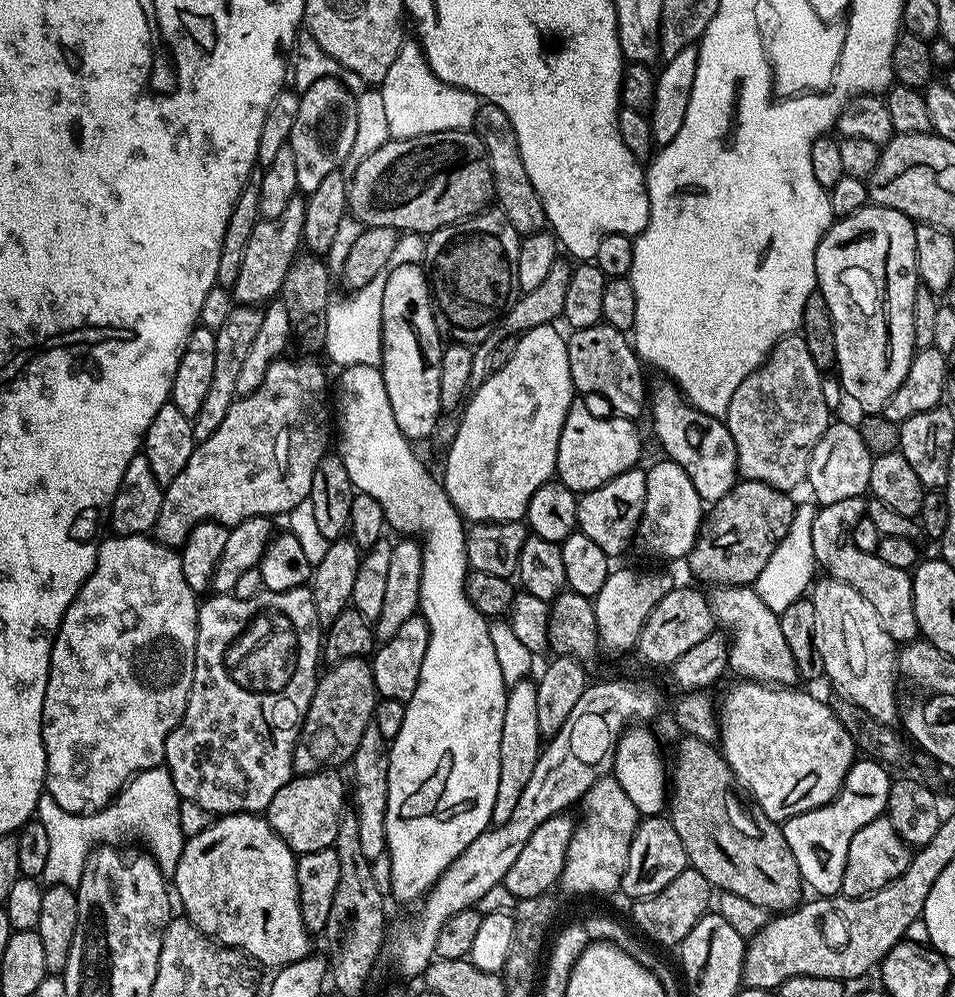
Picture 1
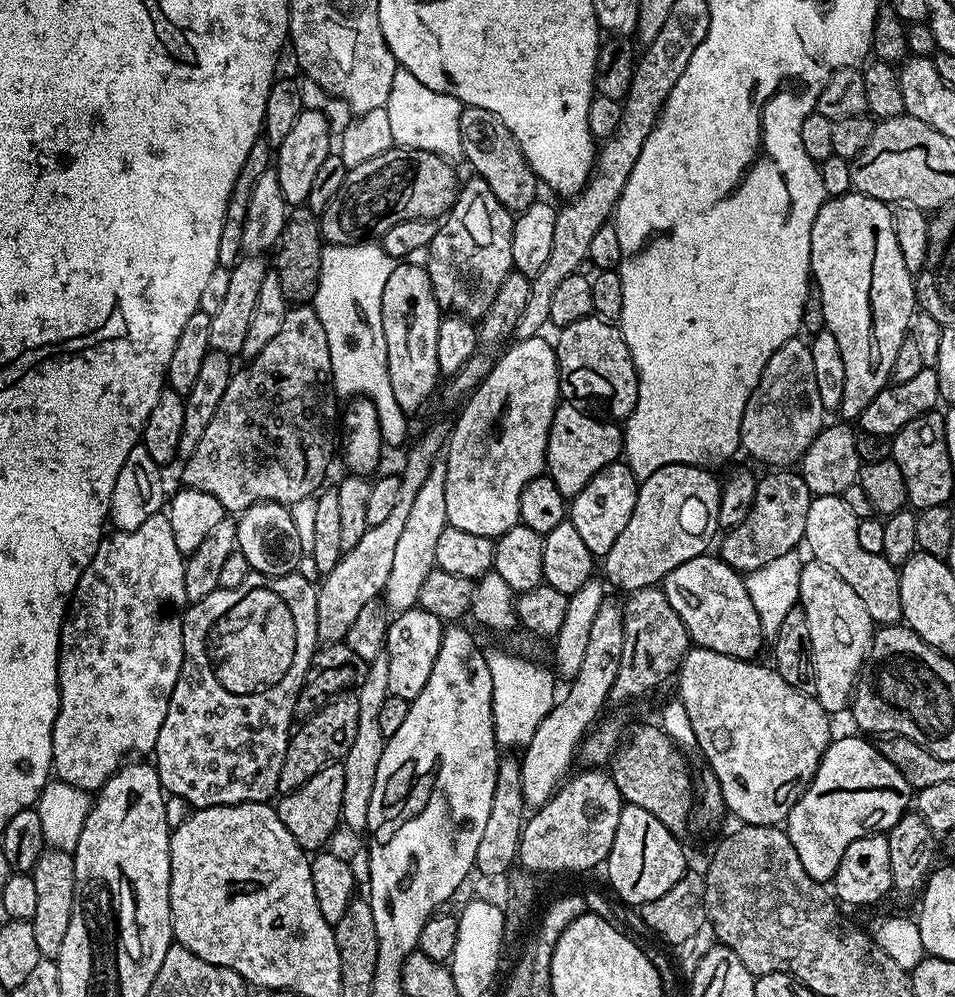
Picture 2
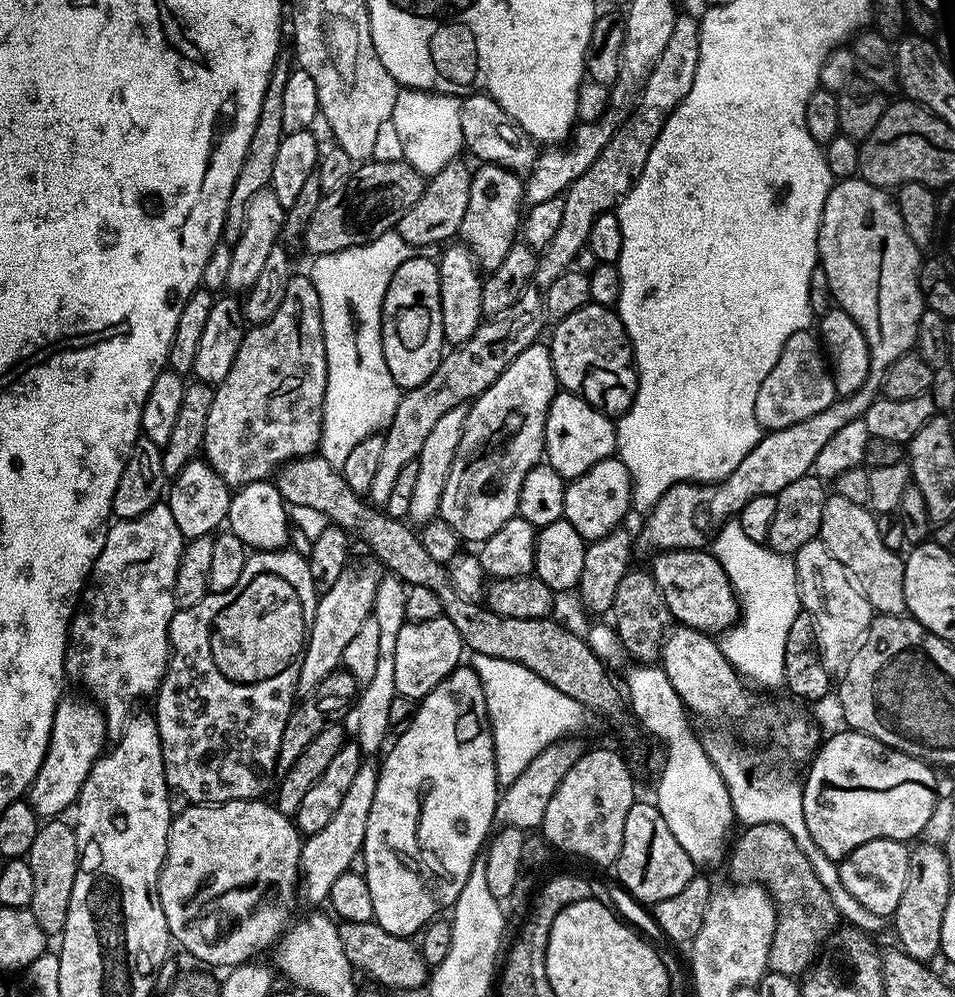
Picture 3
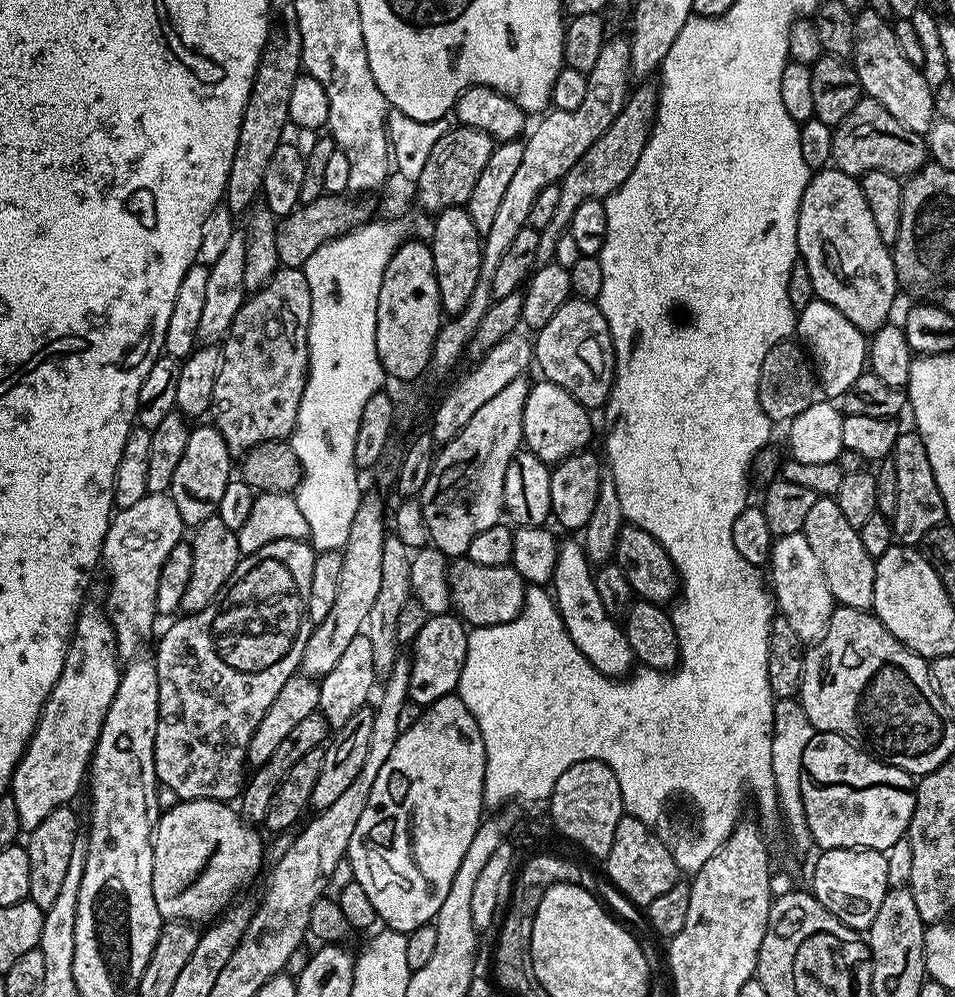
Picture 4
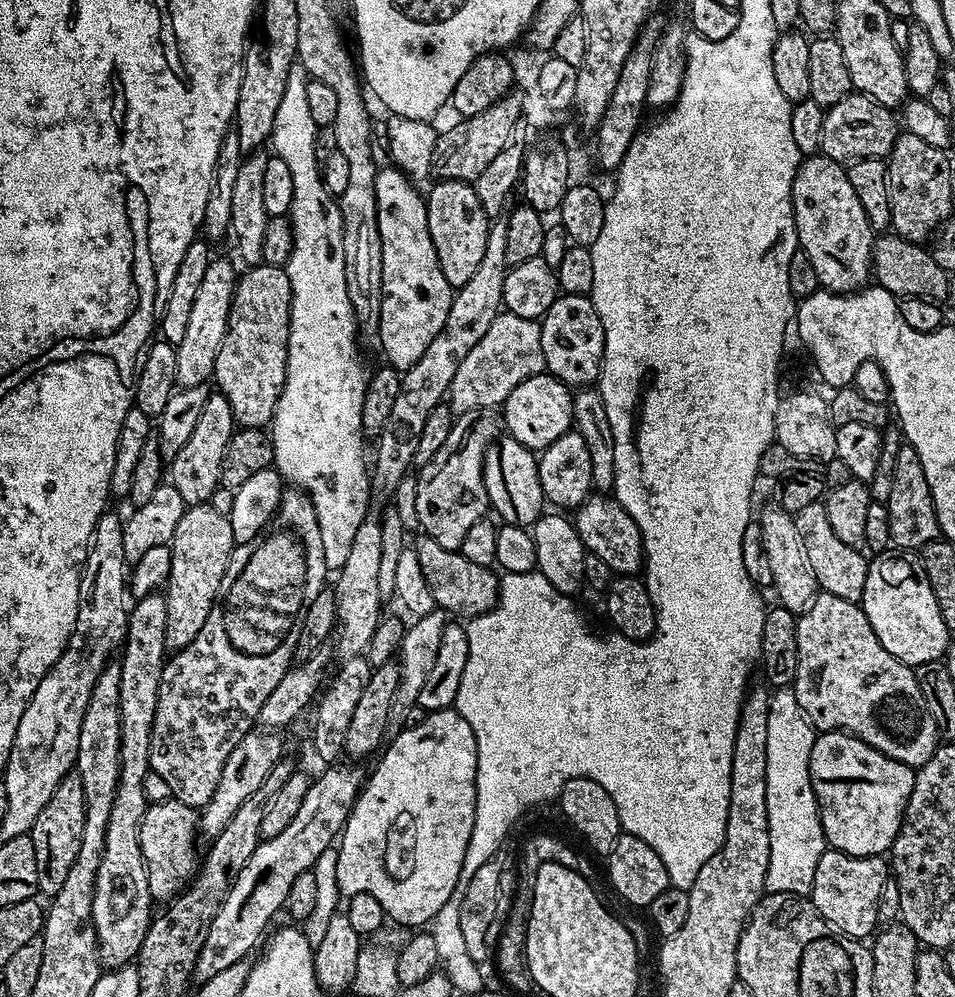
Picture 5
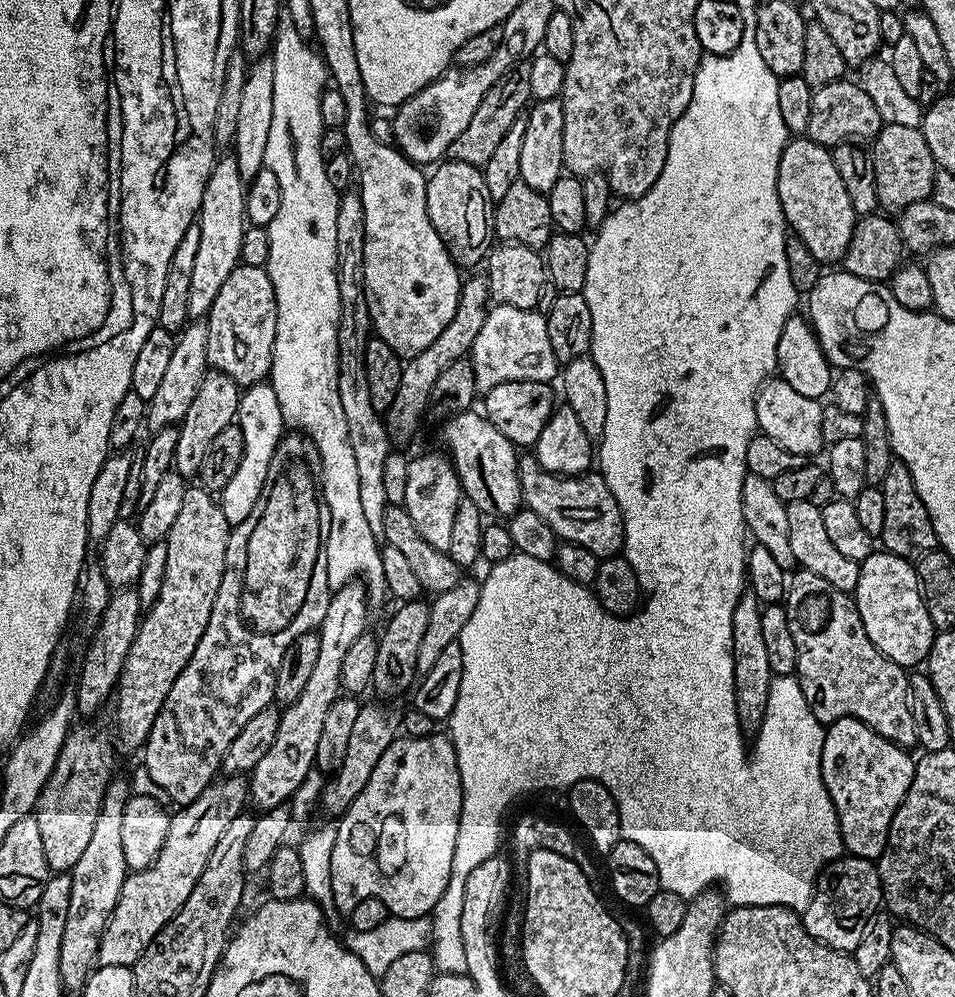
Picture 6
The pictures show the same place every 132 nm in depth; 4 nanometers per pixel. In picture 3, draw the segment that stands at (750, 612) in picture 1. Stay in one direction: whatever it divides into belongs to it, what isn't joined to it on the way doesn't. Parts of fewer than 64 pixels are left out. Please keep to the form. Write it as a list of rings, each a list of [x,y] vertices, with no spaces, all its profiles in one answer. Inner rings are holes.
[[[681,550],[679,552],[661,552],[653,555],[650,575],[656,590],[660,594],[663,607],[667,615],[672,616],[677,625],[693,628],[705,634],[723,634],[736,622],[738,618],[738,605],[730,581],[724,575],[723,569],[715,555],[707,556],[704,550]]]

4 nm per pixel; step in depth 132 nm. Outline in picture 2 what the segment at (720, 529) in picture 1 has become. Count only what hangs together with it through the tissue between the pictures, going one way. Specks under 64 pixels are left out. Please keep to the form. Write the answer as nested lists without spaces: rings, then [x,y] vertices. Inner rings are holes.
[[[768,470],[756,481],[754,506],[738,526],[727,529],[719,541],[720,559],[741,574],[750,574],[782,554],[796,552],[801,547],[806,530],[806,514],[810,511],[813,494],[804,477],[796,470]]]

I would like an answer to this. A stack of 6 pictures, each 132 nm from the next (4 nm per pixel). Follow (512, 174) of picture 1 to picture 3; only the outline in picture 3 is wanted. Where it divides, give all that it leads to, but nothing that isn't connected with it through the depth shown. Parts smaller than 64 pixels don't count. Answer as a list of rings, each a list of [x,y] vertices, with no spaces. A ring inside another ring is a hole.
[[[469,94],[460,100],[462,118],[462,138],[464,148],[477,156],[477,161],[497,164],[510,172],[527,173],[538,155],[537,141],[533,140],[512,121],[498,106],[494,98],[487,94]]]

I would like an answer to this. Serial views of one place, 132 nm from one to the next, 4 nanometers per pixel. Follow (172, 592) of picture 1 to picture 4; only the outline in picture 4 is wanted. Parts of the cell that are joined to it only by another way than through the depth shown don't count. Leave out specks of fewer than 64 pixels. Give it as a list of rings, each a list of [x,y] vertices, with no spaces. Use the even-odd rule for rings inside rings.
[[[149,492],[147,496],[138,498],[134,506],[119,509],[113,515],[108,533],[104,539],[104,554],[102,568],[108,571],[108,593],[102,596],[104,613],[116,631],[116,651],[121,657],[132,658],[137,655],[140,643],[152,632],[152,627],[158,621],[154,594],[158,590],[158,574],[162,572],[162,562],[170,558],[170,550],[181,543],[186,536],[186,525],[182,522],[182,514],[178,514],[178,506],[174,506],[171,495],[163,492]]]

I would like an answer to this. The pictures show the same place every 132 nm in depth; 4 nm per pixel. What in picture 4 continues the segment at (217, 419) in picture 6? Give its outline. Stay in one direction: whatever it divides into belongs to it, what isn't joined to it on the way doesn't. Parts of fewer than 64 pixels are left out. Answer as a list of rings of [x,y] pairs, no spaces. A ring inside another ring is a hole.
[[[211,423],[201,428],[193,427],[188,434],[186,450],[178,462],[178,470],[174,470],[174,482],[170,489],[172,501],[174,506],[178,506],[178,514],[182,514],[184,525],[195,526],[217,515],[222,494],[226,494],[226,486],[233,476],[234,456],[228,451],[219,430]]]

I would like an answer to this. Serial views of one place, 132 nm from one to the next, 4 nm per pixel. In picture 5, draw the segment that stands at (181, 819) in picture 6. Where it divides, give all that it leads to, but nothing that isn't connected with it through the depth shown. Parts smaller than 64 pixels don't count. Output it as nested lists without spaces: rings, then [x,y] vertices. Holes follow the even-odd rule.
[[[253,730],[247,732],[230,750],[230,758],[226,758],[226,766],[222,766],[222,778],[218,778],[218,786],[214,786],[214,794],[210,794],[210,802],[206,802],[198,816],[198,828],[205,837],[211,838],[222,834],[230,818],[234,818],[235,812],[242,807],[242,802],[262,786],[262,781],[274,766],[281,763],[284,752],[284,740],[279,731],[276,730]]]

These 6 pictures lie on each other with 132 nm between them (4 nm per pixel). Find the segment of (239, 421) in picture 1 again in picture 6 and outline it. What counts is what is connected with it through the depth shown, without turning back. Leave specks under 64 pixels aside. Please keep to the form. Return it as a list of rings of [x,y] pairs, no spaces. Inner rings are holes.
[[[239,263],[226,278],[206,317],[206,358],[209,369],[234,378],[241,390],[267,381],[272,371],[276,299],[267,267]]]

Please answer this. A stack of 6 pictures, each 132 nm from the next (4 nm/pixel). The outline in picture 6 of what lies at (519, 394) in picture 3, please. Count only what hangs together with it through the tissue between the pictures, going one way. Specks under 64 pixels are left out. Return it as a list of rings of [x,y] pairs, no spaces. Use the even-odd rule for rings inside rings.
[[[428,452],[425,456],[412,456],[408,465],[410,471],[406,478],[406,498],[403,507],[410,514],[410,522],[418,530],[434,550],[447,552],[450,546],[450,533],[454,530],[454,514],[462,499],[460,479],[456,467],[447,455],[439,456],[436,452]]]

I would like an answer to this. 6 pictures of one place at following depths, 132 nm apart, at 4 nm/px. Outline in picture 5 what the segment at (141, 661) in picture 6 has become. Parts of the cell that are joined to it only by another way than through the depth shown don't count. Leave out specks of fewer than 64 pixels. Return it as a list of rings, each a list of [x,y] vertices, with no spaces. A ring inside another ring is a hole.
[[[211,503],[185,507],[170,541],[172,557],[166,585],[166,649],[185,648],[198,638],[198,630],[202,630],[206,618],[210,618],[216,591],[222,586],[222,578],[236,545],[228,517],[218,514]]]

